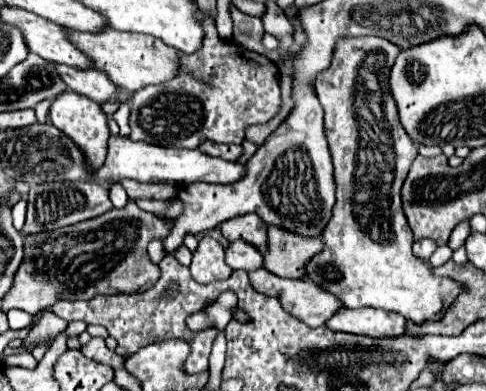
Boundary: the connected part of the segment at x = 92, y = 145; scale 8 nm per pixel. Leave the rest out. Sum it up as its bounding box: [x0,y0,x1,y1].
[50,91,110,169]

